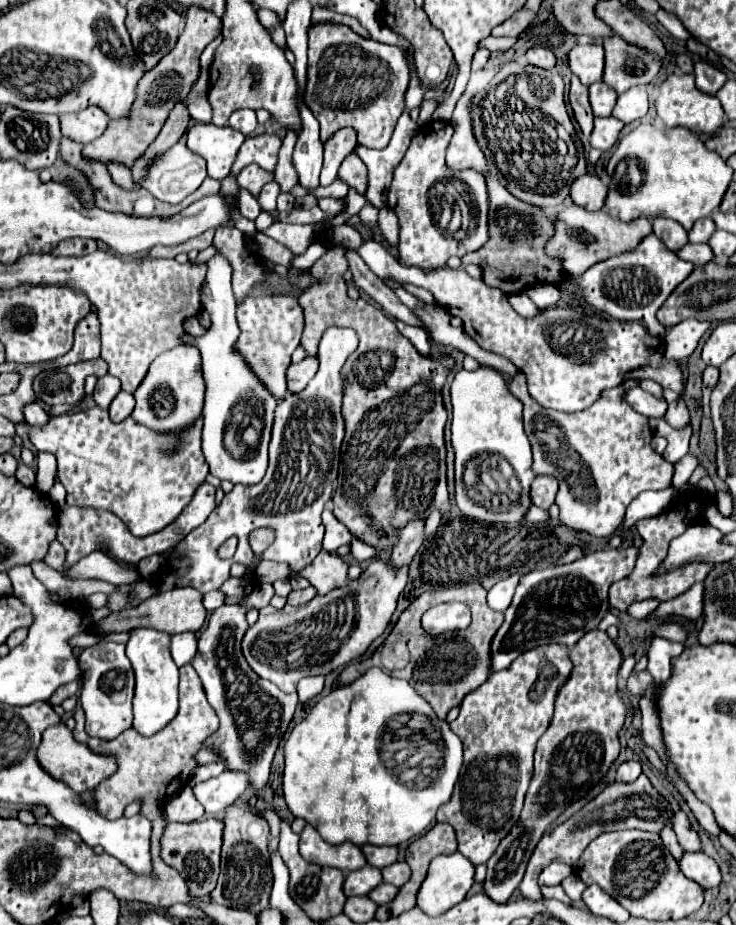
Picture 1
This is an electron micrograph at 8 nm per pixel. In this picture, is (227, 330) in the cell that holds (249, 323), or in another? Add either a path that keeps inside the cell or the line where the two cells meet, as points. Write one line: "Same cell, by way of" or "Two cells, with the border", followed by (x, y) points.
Two cells, with the border (238, 303), (236, 319), (240, 328), (240, 336), (235, 342), (234, 349), (235, 352), (238, 352), (243, 357), (247, 366), (258, 378)

